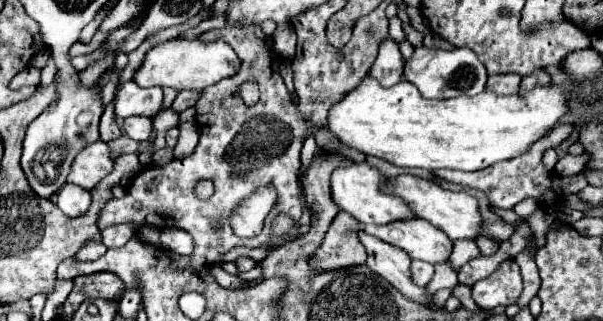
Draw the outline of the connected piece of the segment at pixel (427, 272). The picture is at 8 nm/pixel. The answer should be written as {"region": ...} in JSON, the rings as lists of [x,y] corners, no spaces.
{"region":[[[411,261],[411,279],[419,287],[425,287],[433,277],[433,265],[423,261]]]}

